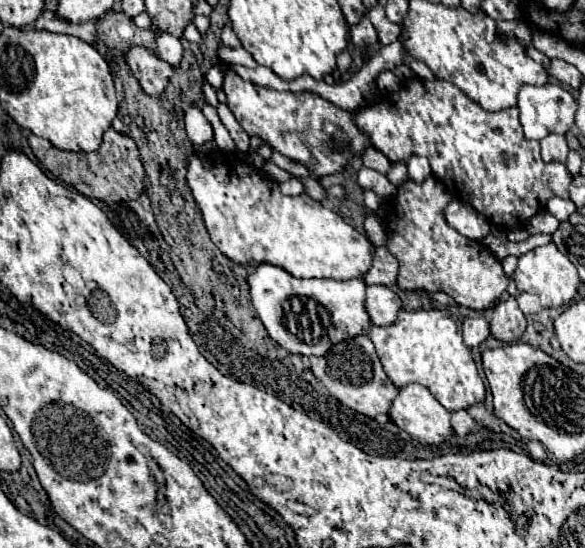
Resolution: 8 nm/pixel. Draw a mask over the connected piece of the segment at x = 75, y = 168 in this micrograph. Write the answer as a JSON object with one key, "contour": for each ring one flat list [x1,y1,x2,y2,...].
{"contour":[[113,127,105,131,101,147,91,153,63,151,37,135,29,135,29,145,37,159,45,165,45,169,49,169,57,179,75,187,85,197,99,199,105,203,117,203,137,199,145,189,145,169,139,161,139,149,135,141,129,135,117,133]]}

